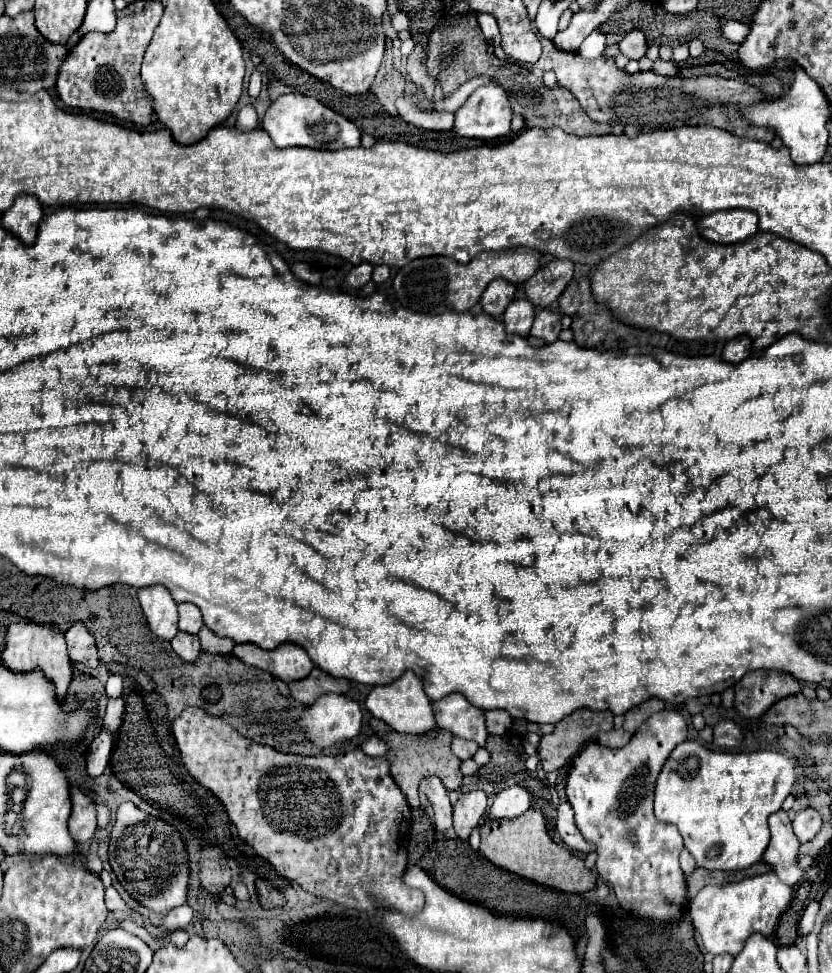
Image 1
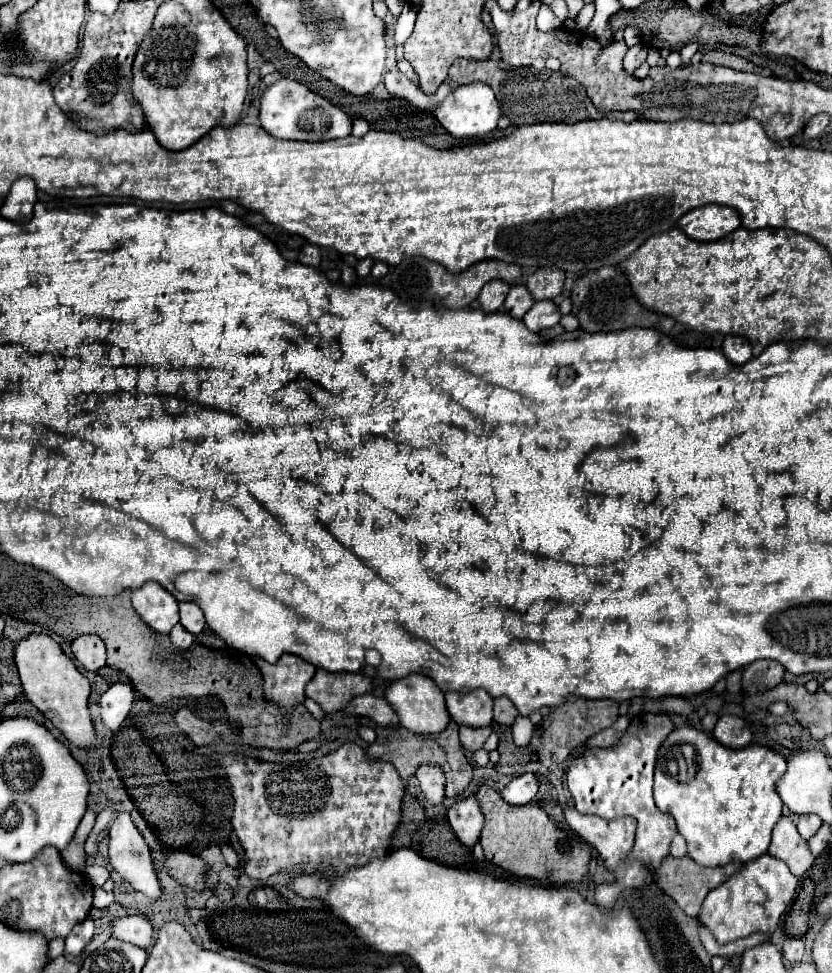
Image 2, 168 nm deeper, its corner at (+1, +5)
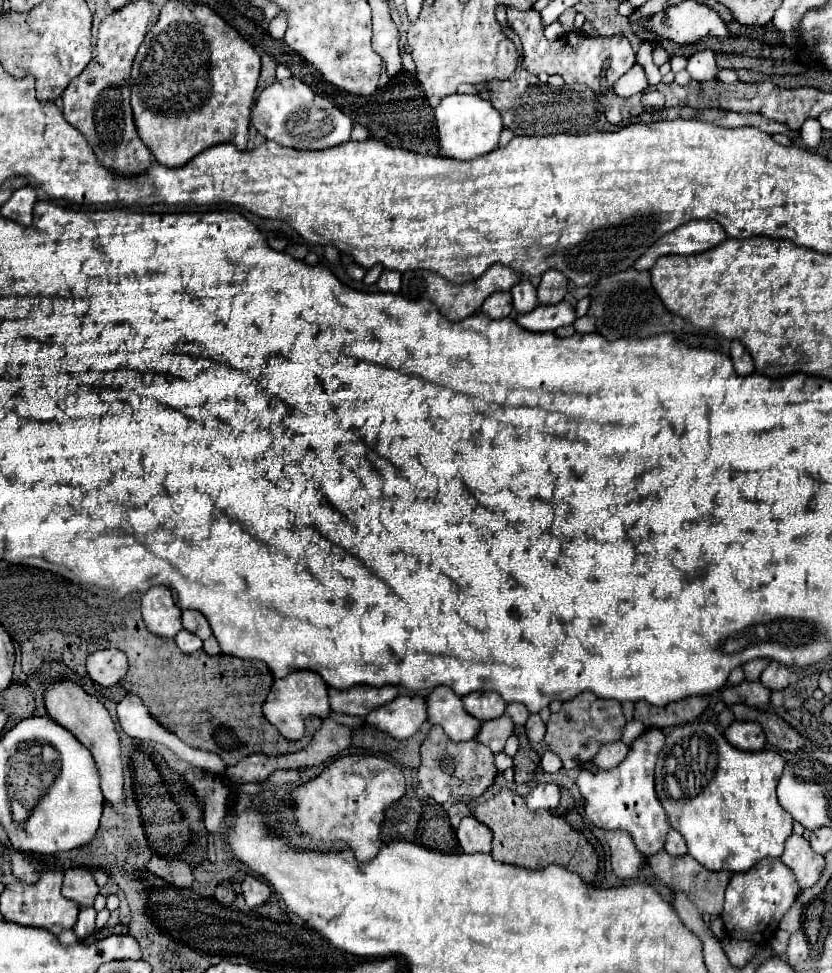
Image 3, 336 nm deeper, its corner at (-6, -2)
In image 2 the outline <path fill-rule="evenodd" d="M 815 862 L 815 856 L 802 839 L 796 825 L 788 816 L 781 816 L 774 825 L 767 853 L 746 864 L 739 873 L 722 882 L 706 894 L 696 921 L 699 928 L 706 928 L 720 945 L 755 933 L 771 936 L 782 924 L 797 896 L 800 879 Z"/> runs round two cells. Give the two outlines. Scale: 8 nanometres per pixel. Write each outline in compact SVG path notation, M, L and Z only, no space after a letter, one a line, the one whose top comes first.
M781 816L774 825L767 853L784 861L792 875L799 879L804 878L815 862L815 856L807 847L807 841L802 839L796 825L788 816Z
M768 853L753 859L739 873L722 882L722 885L706 894L696 921L699 928L706 928L720 945L755 933L771 936L782 924L797 896L800 879L792 875L784 861L771 857Z

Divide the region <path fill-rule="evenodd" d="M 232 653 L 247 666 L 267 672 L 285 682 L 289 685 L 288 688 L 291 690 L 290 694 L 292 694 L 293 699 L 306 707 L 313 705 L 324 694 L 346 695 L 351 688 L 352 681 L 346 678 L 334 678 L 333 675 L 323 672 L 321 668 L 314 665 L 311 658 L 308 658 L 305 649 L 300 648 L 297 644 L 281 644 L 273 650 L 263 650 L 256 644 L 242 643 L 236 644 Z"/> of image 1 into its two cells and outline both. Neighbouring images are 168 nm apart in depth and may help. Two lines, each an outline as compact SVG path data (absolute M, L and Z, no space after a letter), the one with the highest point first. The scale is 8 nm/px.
M253 643L234 646L232 653L247 666L267 672L289 684L307 678L314 663L305 649L297 644L281 644L273 650L263 650Z
M314 665L307 678L290 682L288 688L294 700L309 707L324 694L346 695L351 688L351 683L352 681L346 678L334 678L333 675L326 674Z

